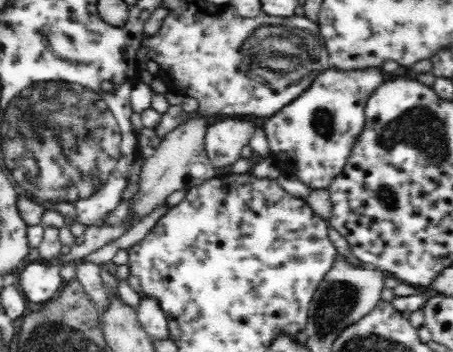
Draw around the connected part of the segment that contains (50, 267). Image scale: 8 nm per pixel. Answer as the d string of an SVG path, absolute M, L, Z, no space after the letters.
M57 254L55 258L39 259L23 266L19 284L31 306L51 301L66 284L61 277L61 269L65 265L62 256L63 254Z

